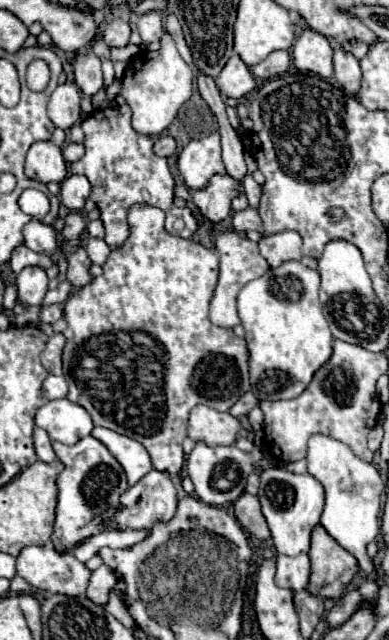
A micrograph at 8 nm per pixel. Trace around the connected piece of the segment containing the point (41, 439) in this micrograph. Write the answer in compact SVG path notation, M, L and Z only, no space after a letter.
M35 429L33 439L35 439L35 453L37 453L37 457L41 461L45 461L45 463L53 463L57 455L55 455L55 451L51 447L51 439L45 433L45 429Z

